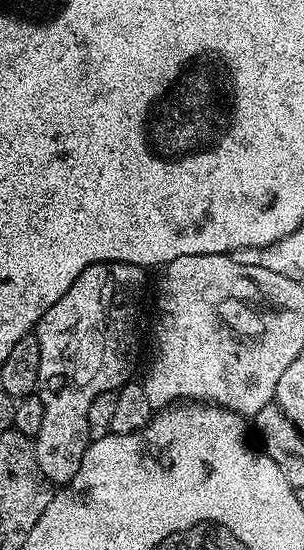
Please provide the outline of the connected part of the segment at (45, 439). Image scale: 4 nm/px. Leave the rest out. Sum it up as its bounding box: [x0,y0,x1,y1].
[34,262,146,487]

